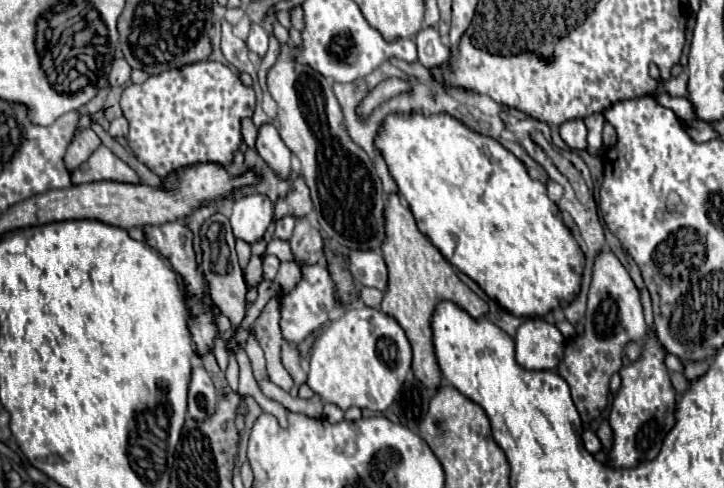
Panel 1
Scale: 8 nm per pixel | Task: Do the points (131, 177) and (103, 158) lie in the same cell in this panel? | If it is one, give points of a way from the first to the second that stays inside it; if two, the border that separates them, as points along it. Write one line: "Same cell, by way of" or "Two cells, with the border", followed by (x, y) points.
Same cell, by way of (116, 174)

